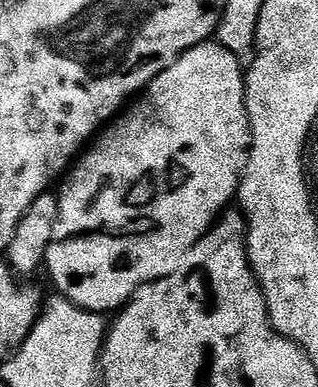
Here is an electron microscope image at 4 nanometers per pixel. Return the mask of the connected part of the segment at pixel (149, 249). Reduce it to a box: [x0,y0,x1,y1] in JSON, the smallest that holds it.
[44,43,250,315]

